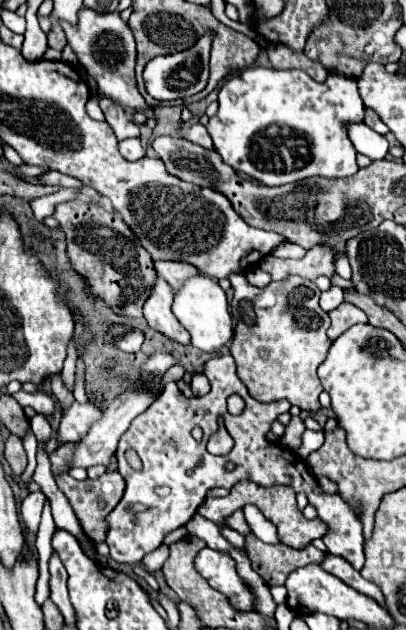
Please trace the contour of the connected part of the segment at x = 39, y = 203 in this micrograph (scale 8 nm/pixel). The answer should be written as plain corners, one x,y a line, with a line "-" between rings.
61,188
59,192
51,194
51,196
41,196
41,198
33,198
31,200
31,210
35,212
35,216
39,218
39,222
43,222
45,216
53,216
53,210
57,204
75,198
77,188

